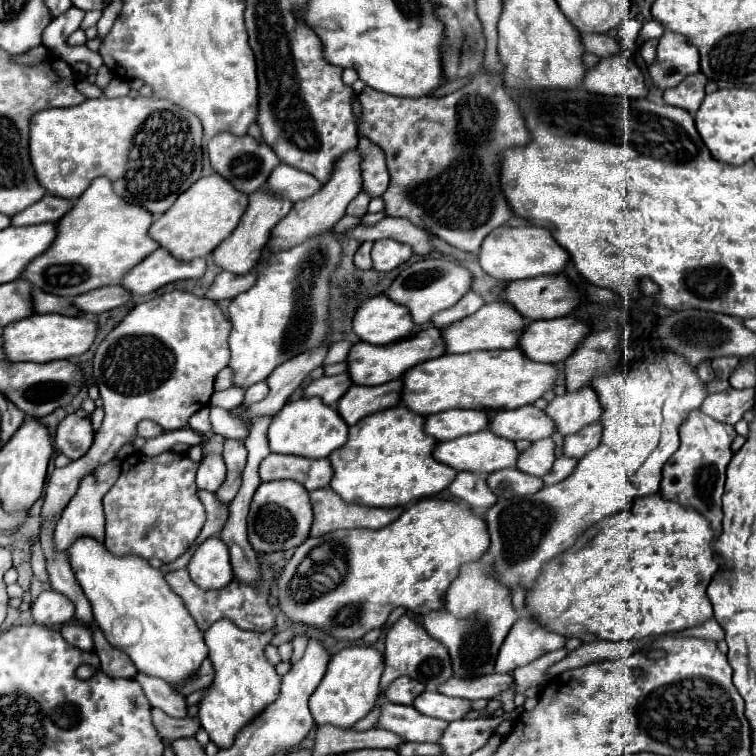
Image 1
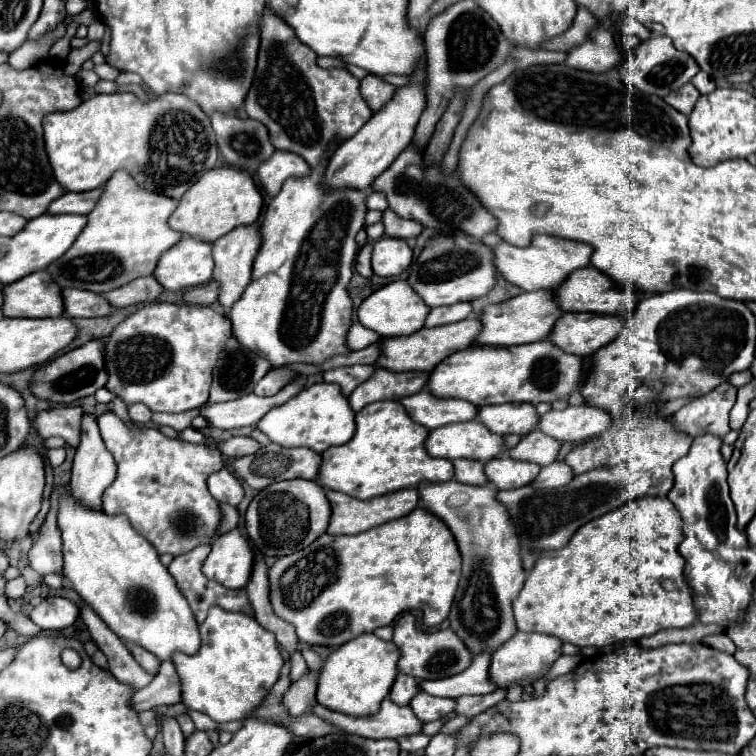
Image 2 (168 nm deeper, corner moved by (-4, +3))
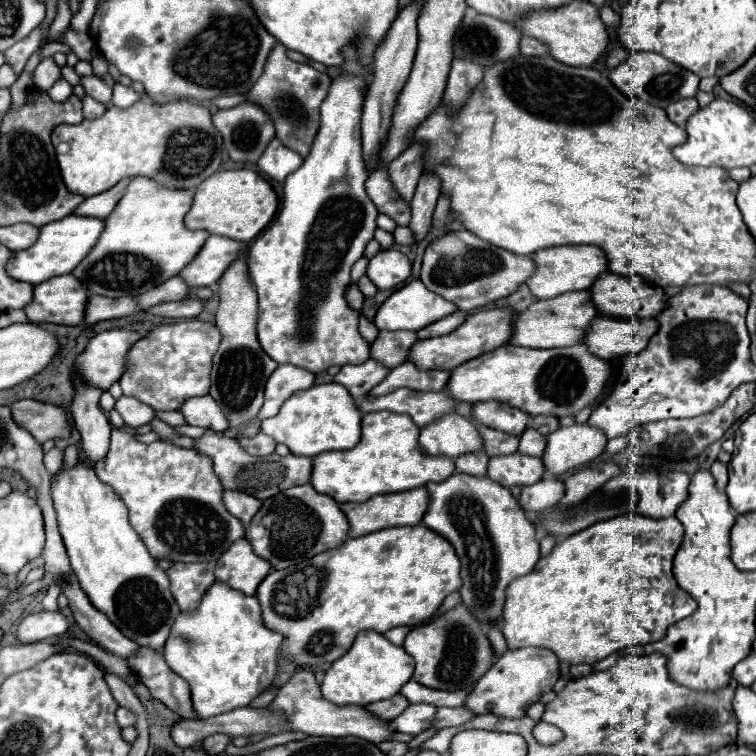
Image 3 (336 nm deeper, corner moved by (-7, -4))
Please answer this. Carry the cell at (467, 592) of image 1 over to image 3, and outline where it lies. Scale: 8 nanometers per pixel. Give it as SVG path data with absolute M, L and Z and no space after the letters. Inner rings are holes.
M454 472L448 480L430 482L426 488L430 504L422 522L454 546L462 562L462 602L482 626L502 624L506 588L518 576L530 574L540 558L536 526L526 520L524 510L512 498L510 490L488 476L474 478Z

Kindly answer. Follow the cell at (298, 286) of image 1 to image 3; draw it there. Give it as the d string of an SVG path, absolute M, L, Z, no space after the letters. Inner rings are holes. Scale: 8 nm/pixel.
M346 48L344 54L346 62L342 68L350 74L332 82L332 88L320 106L322 126L312 150L304 164L286 178L282 208L248 250L248 270L258 292L256 330L262 350L278 364L294 364L314 374L324 372L330 366L362 364L370 358L370 344L358 332L360 312L348 306L346 288L352 284L350 270L354 262L374 238L378 210L364 192L368 170L362 160L360 116L364 104L362 88L366 86L362 74L366 74L366 70L354 60L356 54L352 48Z

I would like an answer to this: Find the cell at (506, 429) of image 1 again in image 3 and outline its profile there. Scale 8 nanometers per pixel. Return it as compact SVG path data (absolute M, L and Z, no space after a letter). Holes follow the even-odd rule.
M478 402L472 406L472 410L474 410L474 418L480 424L512 436L520 436L528 428L528 420L530 420L526 412L498 402Z

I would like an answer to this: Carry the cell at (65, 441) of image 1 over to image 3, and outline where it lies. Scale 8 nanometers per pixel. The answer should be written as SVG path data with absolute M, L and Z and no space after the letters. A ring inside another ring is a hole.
M18 400L10 408L16 424L26 428L40 444L46 440L64 440L70 436L68 414L58 406L36 400Z

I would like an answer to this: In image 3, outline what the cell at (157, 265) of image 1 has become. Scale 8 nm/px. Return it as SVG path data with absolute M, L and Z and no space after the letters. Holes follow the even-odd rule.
M210 236L200 248L198 256L186 268L182 268L178 276L182 276L188 286L212 286L244 248L246 244L242 242L224 236Z

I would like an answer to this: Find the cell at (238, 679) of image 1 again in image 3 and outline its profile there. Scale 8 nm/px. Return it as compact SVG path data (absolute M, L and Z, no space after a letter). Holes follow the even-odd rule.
M214 582L210 590L204 594L198 610L178 614L172 626L170 640L164 646L164 660L178 676L182 676L190 684L194 712L198 714L198 718L204 720L218 716L222 712L230 712L240 706L250 706L254 698L258 698L266 688L270 688L278 672L280 646L282 646L282 636L270 632L262 624L262 612L256 596L246 596L222 582Z

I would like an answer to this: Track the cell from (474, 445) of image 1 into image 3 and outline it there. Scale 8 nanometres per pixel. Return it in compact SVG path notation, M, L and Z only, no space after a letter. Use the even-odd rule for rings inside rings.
M448 414L420 430L420 446L430 456L458 458L466 452L484 450L484 442L474 424L460 414Z

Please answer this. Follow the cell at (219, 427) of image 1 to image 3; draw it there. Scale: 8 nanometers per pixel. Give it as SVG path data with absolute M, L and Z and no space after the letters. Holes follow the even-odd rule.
M156 412L156 416L158 416L160 420L164 420L166 424L170 424L172 428L186 424L186 420L184 420L184 416L182 416L180 412Z

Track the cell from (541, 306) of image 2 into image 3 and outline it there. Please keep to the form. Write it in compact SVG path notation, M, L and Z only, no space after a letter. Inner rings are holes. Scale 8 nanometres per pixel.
M566 292L562 296L550 300L536 300L524 312L516 314L512 322L512 338L510 344L524 348L562 348L574 346L580 342L584 332L588 330L592 318L596 316L596 308L590 300L590 292Z

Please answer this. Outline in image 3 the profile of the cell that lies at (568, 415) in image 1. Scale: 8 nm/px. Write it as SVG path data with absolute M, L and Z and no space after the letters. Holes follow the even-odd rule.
M590 424L560 426L548 434L548 446L542 460L548 474L558 476L598 458L606 448L606 442L606 434Z

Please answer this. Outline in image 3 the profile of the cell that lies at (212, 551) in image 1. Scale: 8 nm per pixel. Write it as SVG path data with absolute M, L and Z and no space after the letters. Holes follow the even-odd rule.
M242 538L236 540L230 550L222 552L222 556L216 560L214 574L218 582L224 582L234 590L252 596L256 594L258 584L268 576L270 570L270 562L256 556L250 548L250 542Z

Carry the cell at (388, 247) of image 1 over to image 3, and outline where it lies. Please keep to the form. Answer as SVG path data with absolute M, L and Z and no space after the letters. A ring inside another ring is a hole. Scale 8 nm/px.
M388 248L388 250L380 250L370 260L366 274L380 290L386 290L386 288L396 288L404 284L410 276L410 268L412 268L412 262L408 260L406 254L394 248Z

